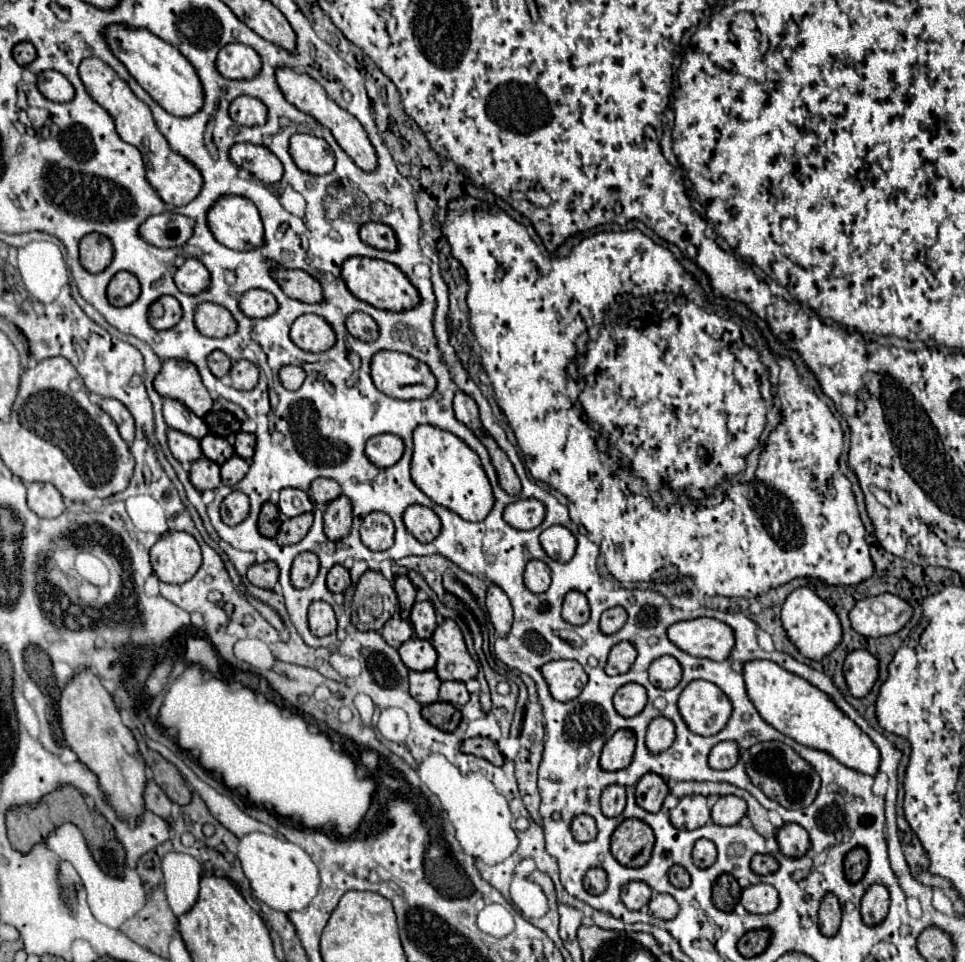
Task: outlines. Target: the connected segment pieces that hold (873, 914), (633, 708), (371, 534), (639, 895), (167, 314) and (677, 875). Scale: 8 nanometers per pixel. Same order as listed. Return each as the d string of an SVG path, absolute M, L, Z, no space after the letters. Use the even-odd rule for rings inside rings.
M875 884L871 886L863 900L861 900L861 916L863 916L863 922L867 926L875 926L875 924L881 924L887 916L887 910L889 910L889 892L887 888Z
M639 684L621 686L613 698L615 710L625 718L637 716L645 708L645 704L647 704L647 692L643 692L643 686Z
M371 512L361 524L361 540L373 552L391 548L393 536L395 536L393 520L385 512Z
M631 882L625 884L621 890L621 900L629 910L641 910L643 906L649 904L651 900L651 888L647 888L647 884L643 882Z
M161 296L157 302L163 306L163 312L161 312L161 316L153 316L151 314L149 316L149 324L155 330L173 328L181 320L181 306L179 306L179 302L173 296Z
M673 866L669 870L669 882L677 888L687 888L689 882L691 882L691 876L687 874L687 870L683 866Z

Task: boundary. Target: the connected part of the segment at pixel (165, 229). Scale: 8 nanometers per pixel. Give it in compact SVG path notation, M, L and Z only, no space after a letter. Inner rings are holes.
M169 212L149 216L139 226L139 236L157 248L183 246L191 236L191 220L187 220L187 216Z

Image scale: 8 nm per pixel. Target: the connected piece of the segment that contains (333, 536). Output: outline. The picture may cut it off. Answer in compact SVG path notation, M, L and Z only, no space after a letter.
M339 496L337 500L325 506L325 536L329 540L343 540L351 530L351 502L347 496Z

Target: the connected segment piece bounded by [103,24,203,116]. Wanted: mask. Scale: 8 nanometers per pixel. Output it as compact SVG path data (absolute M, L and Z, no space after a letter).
M109 24L103 32L109 50L125 64L129 74L175 116L191 116L203 106L203 86L189 60L171 44L151 34L147 28L131 28L127 24Z

